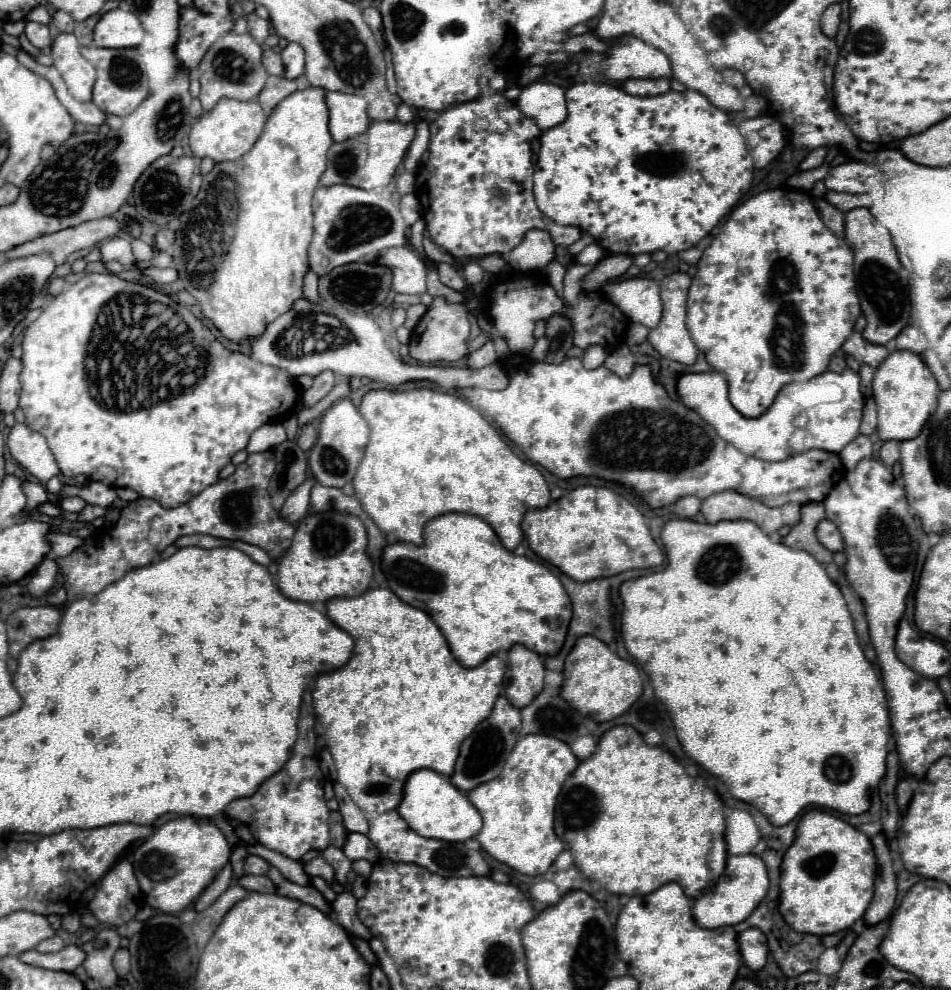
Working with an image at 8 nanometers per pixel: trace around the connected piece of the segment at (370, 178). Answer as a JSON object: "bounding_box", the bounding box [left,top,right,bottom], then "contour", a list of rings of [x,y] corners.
{"bounding_box":[322,120,416,188],"contour":[[[372,120],[368,130],[360,136],[354,136],[344,142],[334,142],[328,150],[328,164],[326,172],[322,174],[322,184],[348,184],[356,188],[378,188],[390,184],[398,164],[404,160],[404,154],[414,140],[416,134],[416,120],[412,122],[398,122],[398,120]]]}

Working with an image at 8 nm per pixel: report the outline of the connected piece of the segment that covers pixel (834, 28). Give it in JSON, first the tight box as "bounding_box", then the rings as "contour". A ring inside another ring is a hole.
{"bounding_box":[822,4,840,38],"contour":[[[832,4],[822,14],[822,32],[828,38],[834,38],[838,32],[838,24],[840,24],[840,4]]]}

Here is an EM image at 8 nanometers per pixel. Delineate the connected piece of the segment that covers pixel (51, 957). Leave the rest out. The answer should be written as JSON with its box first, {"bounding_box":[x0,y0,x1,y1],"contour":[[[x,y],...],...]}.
{"bounding_box":[18,946,82,972],"contour":[[[66,946],[58,954],[40,954],[36,950],[28,950],[26,954],[18,956],[24,964],[40,966],[46,970],[62,970],[62,972],[72,972],[76,966],[82,964],[82,950],[78,946]]]}

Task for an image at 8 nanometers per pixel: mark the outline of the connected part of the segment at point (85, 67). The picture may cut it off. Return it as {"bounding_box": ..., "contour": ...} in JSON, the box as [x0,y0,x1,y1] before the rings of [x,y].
{"bounding_box":[52,34,96,102],"contour":[[[58,34],[58,38],[52,44],[52,60],[54,68],[64,78],[70,94],[76,100],[88,102],[92,94],[92,84],[96,80],[96,70],[86,58],[82,58],[80,44],[74,34]]]}

